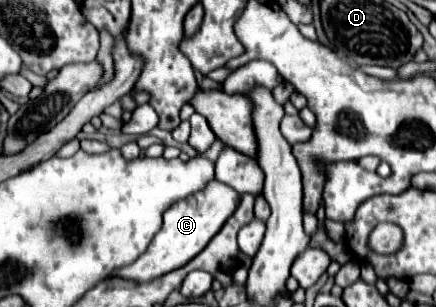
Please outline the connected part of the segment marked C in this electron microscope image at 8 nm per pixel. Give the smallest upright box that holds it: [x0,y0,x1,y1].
[108,180,240,282]

